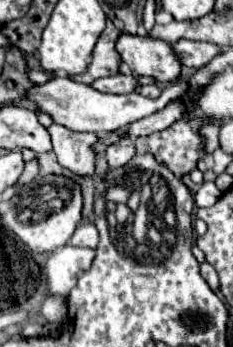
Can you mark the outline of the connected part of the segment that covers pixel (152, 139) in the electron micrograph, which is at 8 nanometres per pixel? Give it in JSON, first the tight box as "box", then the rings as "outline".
{"box":[135,120,205,178],"outline":[[[179,120],[163,132],[141,136],[135,146],[139,154],[153,154],[179,178],[189,174],[197,166],[197,160],[205,156],[203,138],[191,128],[189,120]]]}

